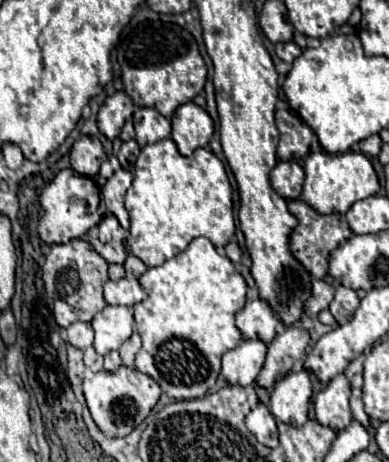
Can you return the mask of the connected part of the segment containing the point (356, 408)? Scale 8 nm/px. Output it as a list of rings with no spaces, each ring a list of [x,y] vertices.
[[[353,389],[353,391],[351,391],[351,413],[353,413],[353,417],[355,417],[363,427],[369,427],[369,417],[367,417],[367,413],[363,411],[361,389]]]

